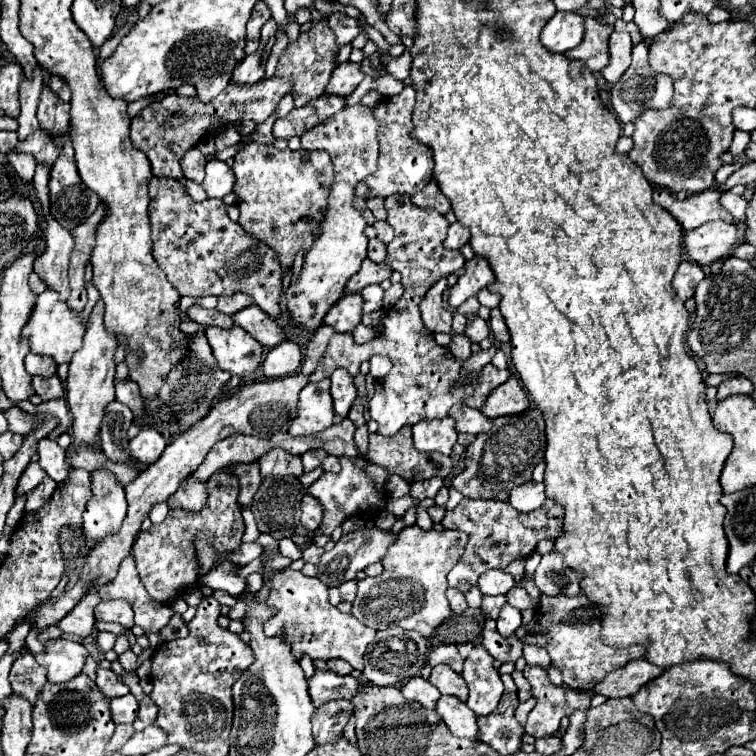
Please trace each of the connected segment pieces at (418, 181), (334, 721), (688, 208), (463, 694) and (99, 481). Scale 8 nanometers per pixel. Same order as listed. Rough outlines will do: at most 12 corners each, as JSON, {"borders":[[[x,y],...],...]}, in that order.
{"borders":[[[416,92],[382,98],[378,170],[364,200],[416,194],[432,180],[432,150],[412,138]],[[332,700],[312,714],[314,740],[334,742],[342,736],[350,700]],[[654,188],[654,202],[684,230],[712,220],[734,222],[712,188],[684,200]],[[448,664],[432,668],[430,684],[442,696],[466,702],[468,688]],[[96,470],[82,514],[96,542],[126,516],[124,488],[112,472]]]}

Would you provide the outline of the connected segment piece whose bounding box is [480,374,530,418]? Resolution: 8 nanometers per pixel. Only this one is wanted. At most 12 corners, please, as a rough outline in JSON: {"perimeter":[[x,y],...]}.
{"perimeter":[[512,374],[484,402],[488,418],[520,414],[530,406],[518,376]]}

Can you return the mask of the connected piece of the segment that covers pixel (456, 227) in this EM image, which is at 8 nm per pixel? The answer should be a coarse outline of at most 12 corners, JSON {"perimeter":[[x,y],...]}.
{"perimeter":[[454,222],[444,246],[460,250],[470,238],[468,228]]}

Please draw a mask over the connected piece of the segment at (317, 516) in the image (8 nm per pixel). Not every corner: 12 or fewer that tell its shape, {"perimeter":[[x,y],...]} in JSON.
{"perimeter":[[304,494],[302,518],[296,528],[306,536],[320,528],[324,508],[312,494]]}

